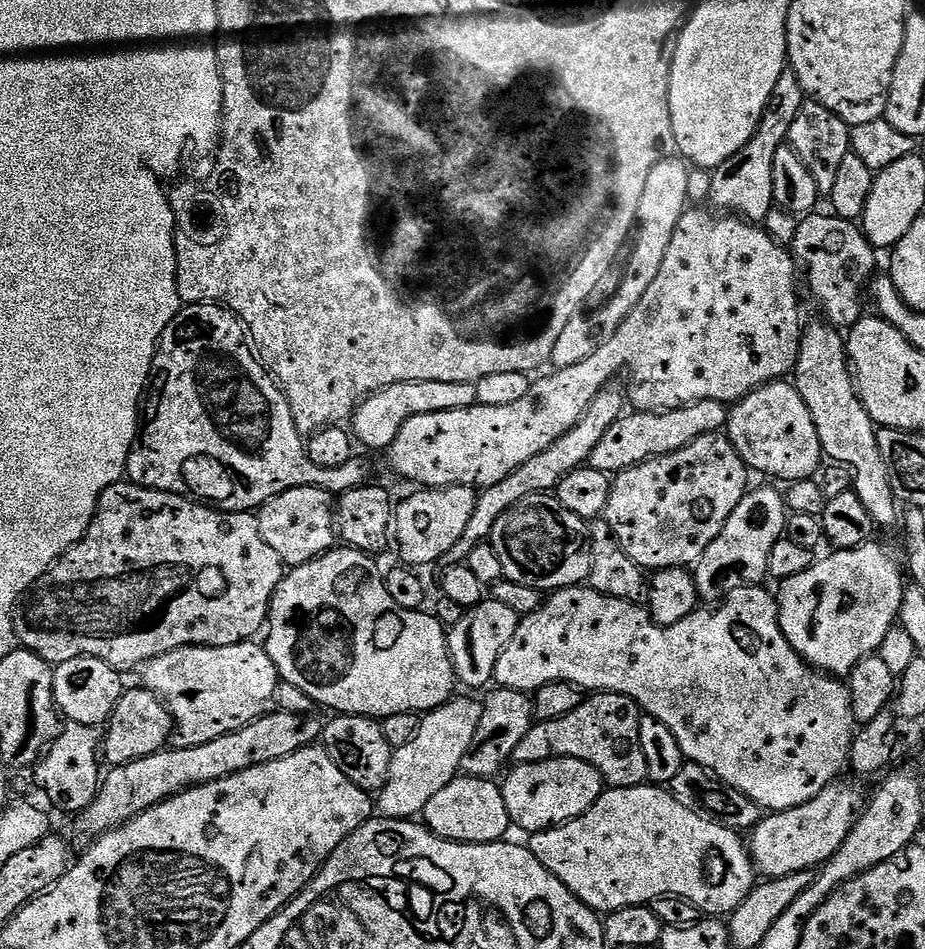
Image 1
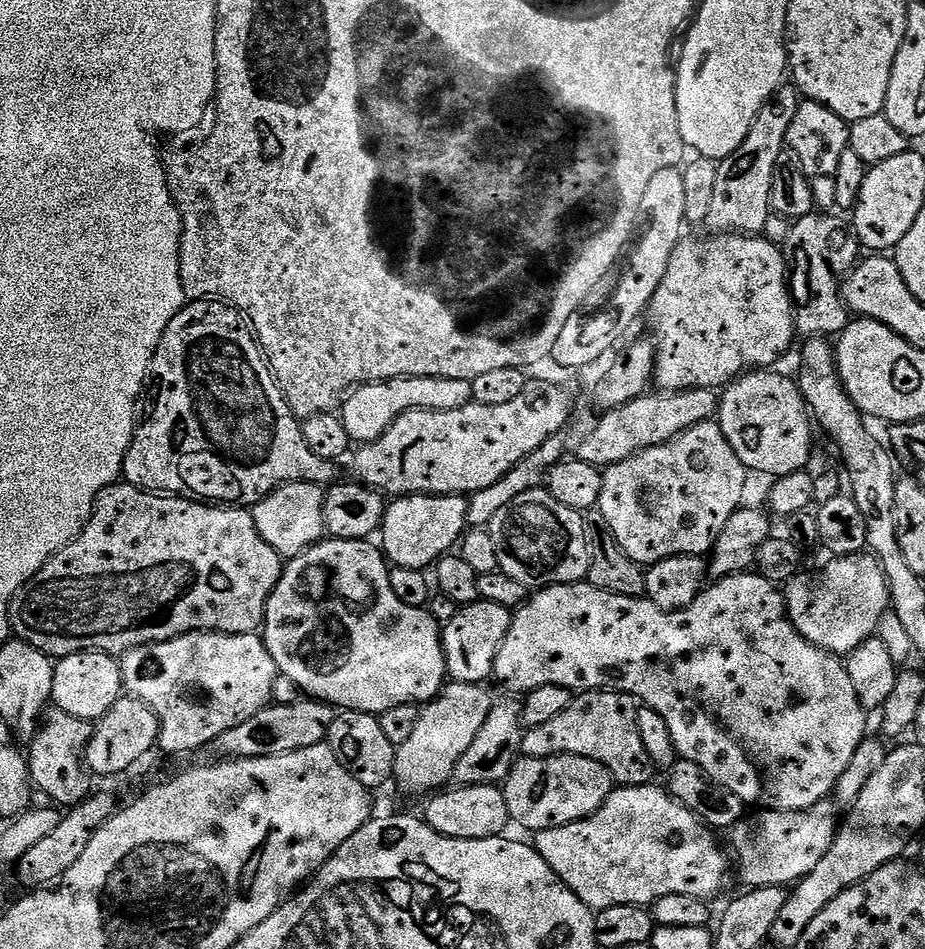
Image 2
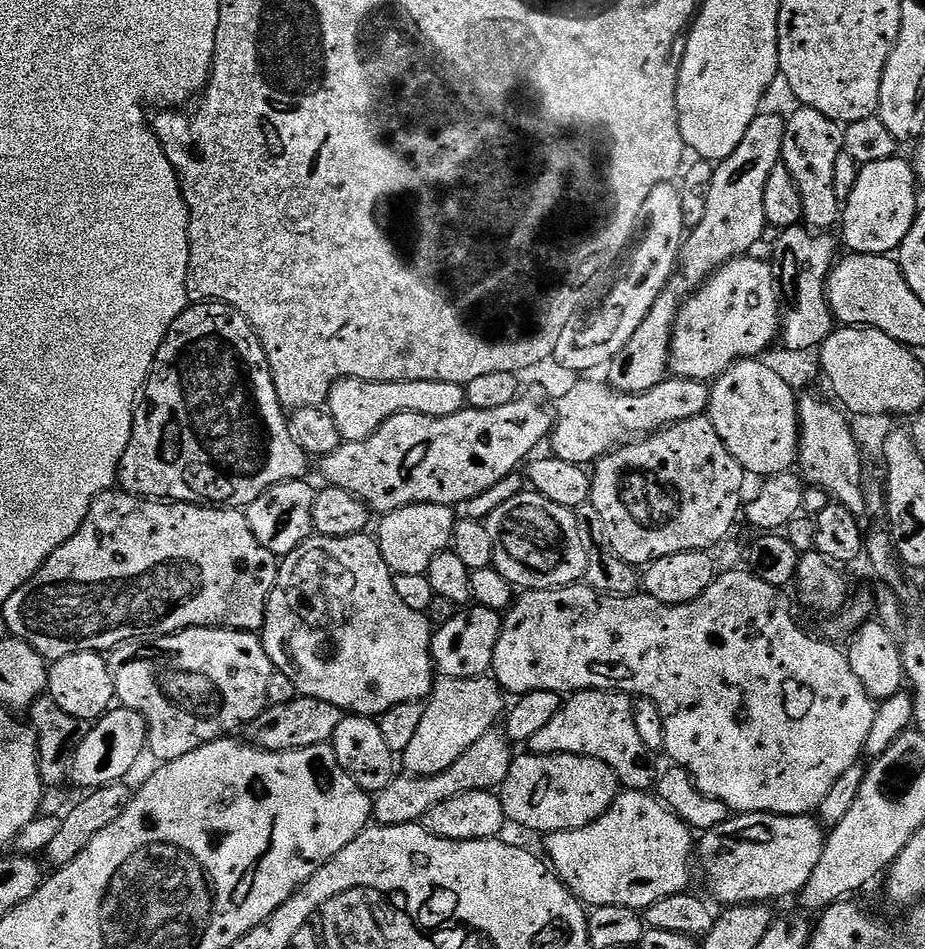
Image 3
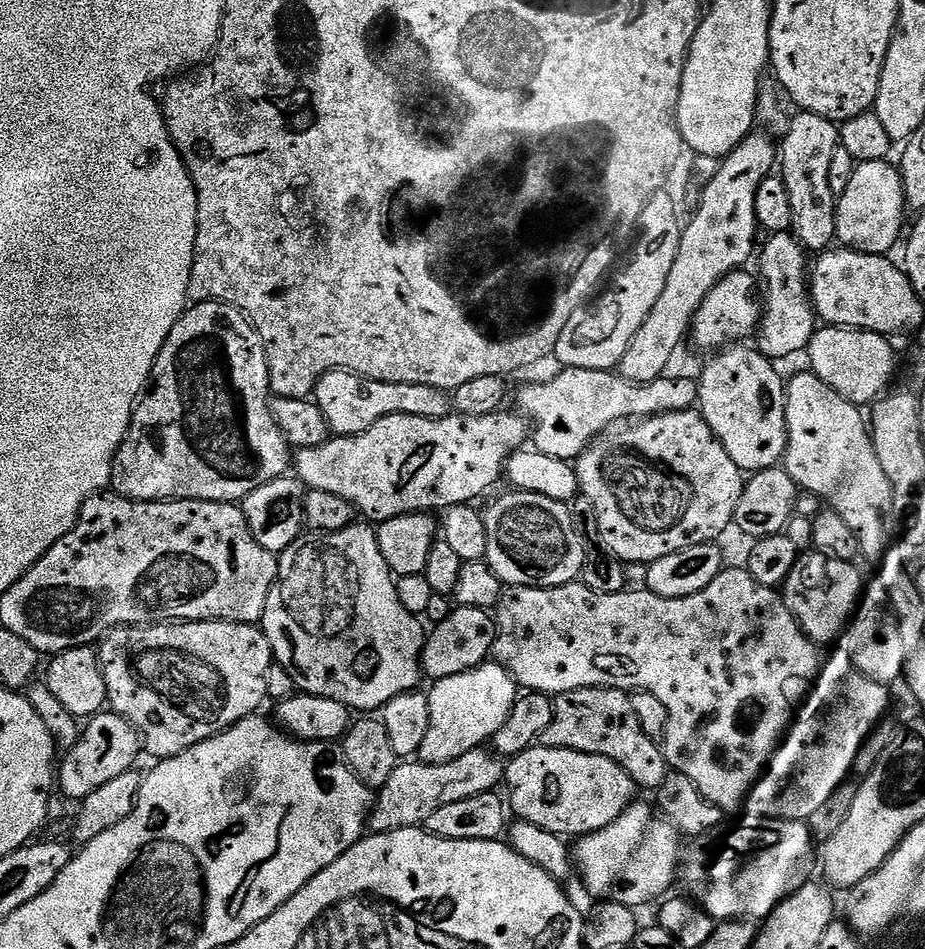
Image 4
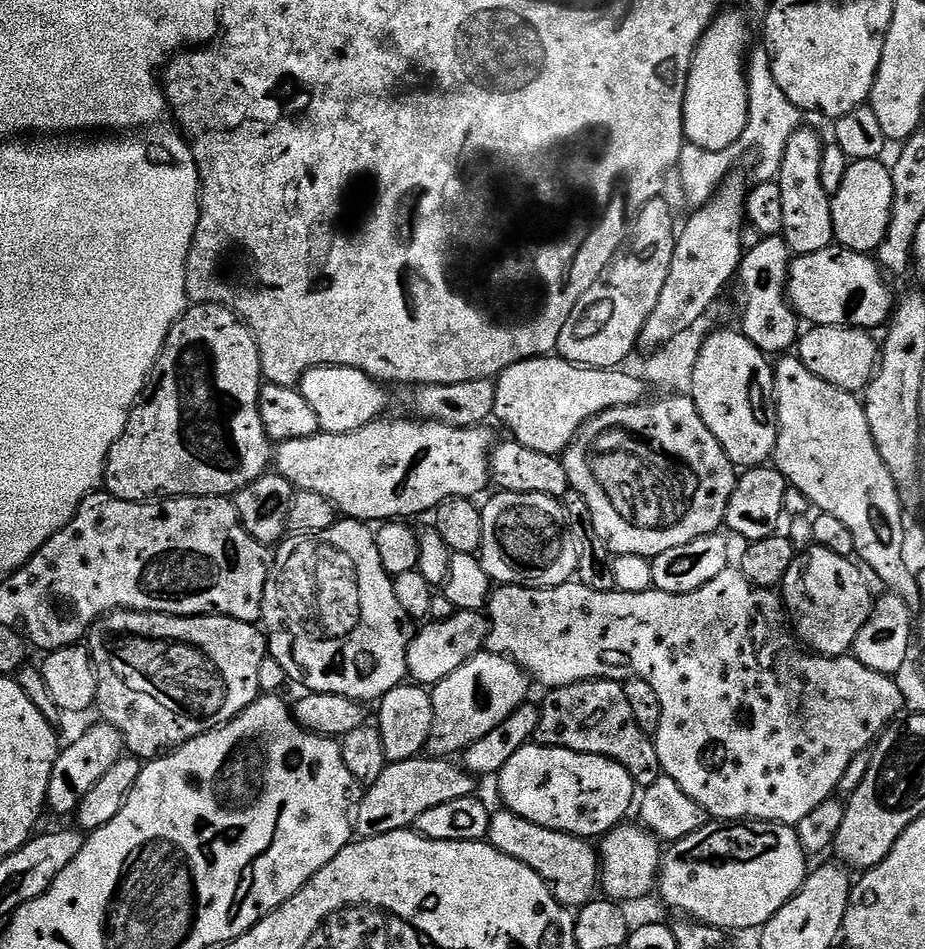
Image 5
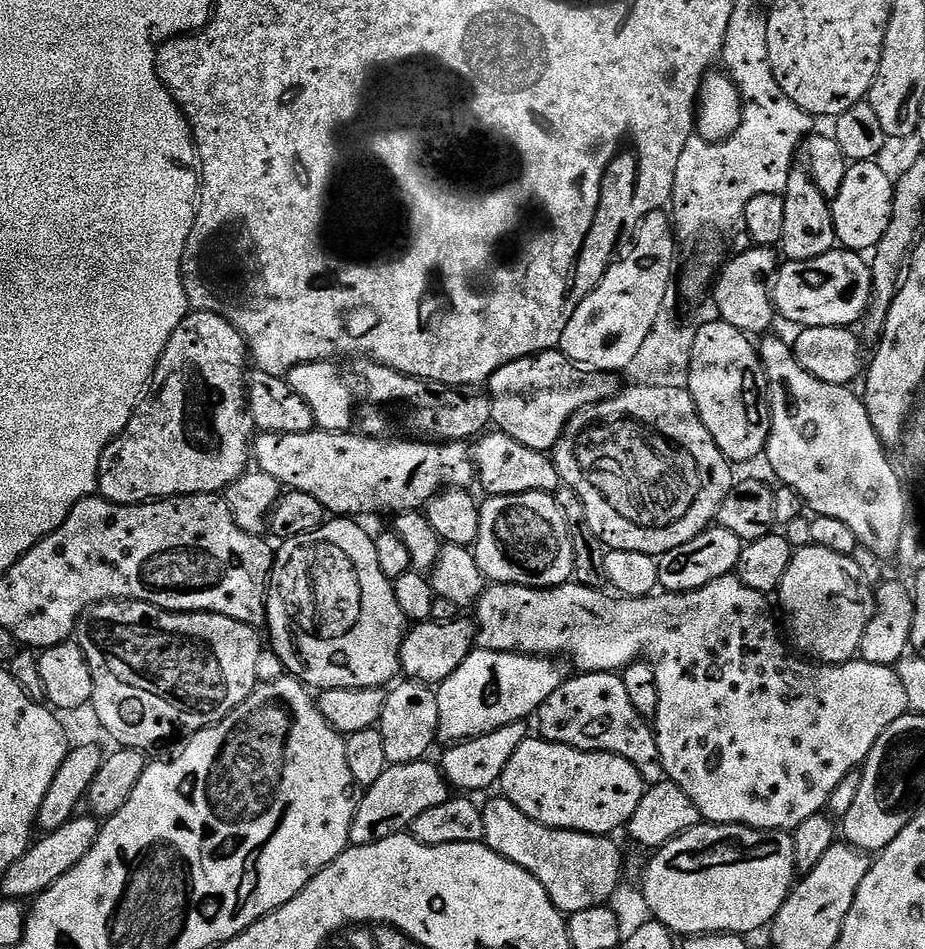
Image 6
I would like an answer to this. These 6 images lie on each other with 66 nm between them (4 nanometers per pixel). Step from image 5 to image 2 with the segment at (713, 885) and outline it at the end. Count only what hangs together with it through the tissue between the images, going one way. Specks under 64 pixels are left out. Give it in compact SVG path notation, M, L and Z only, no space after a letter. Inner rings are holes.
M821 802L810 806L801 812L773 812L771 810L760 810L752 816L745 815L743 820L739 820L727 833L728 840L732 843L730 847L731 855L734 857L734 864L740 867L740 880L748 888L782 888L795 885L822 862L822 857L836 837L838 827L838 808L835 803Z

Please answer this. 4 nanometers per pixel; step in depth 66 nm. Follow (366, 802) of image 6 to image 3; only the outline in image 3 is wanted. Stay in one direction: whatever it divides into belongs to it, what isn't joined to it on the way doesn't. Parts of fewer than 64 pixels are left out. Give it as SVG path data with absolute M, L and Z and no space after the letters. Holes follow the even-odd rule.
M493 730L454 762L446 771L436 776L413 776L411 774L397 775L389 782L374 800L374 820L376 824L414 824L423 821L438 802L450 802L450 798L458 798L458 794L467 792L490 792L499 789L510 774L510 766L514 759L514 748L503 731Z

